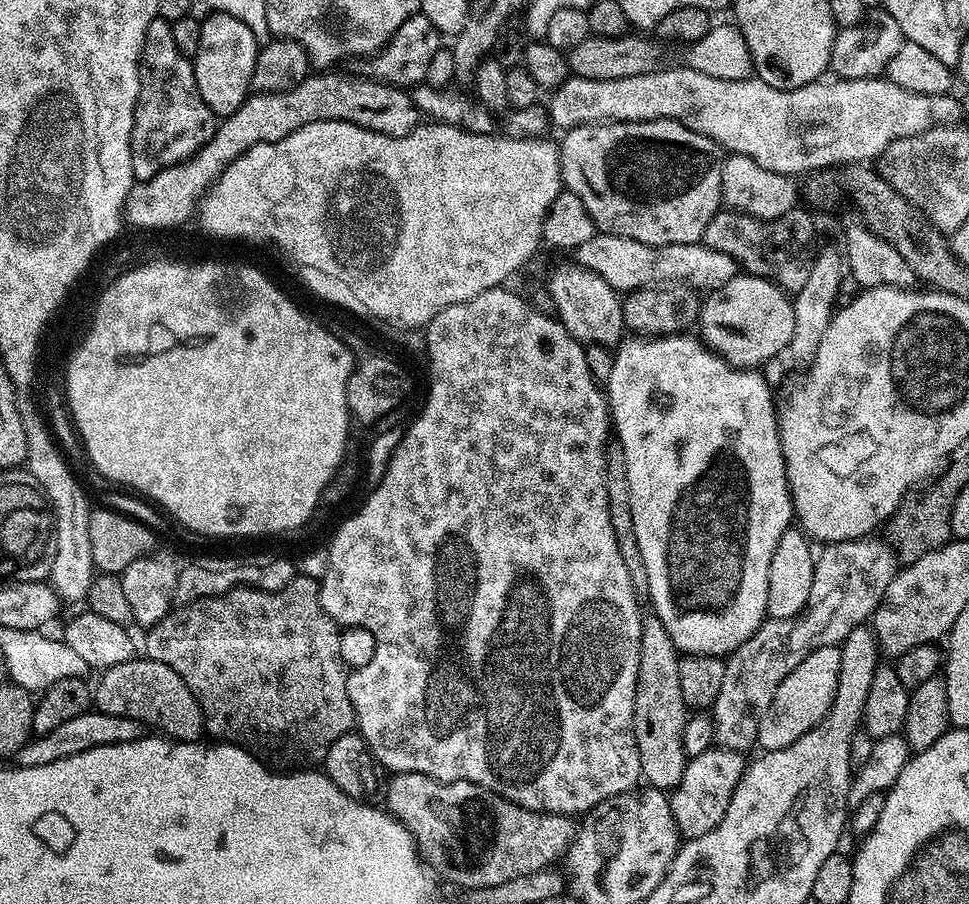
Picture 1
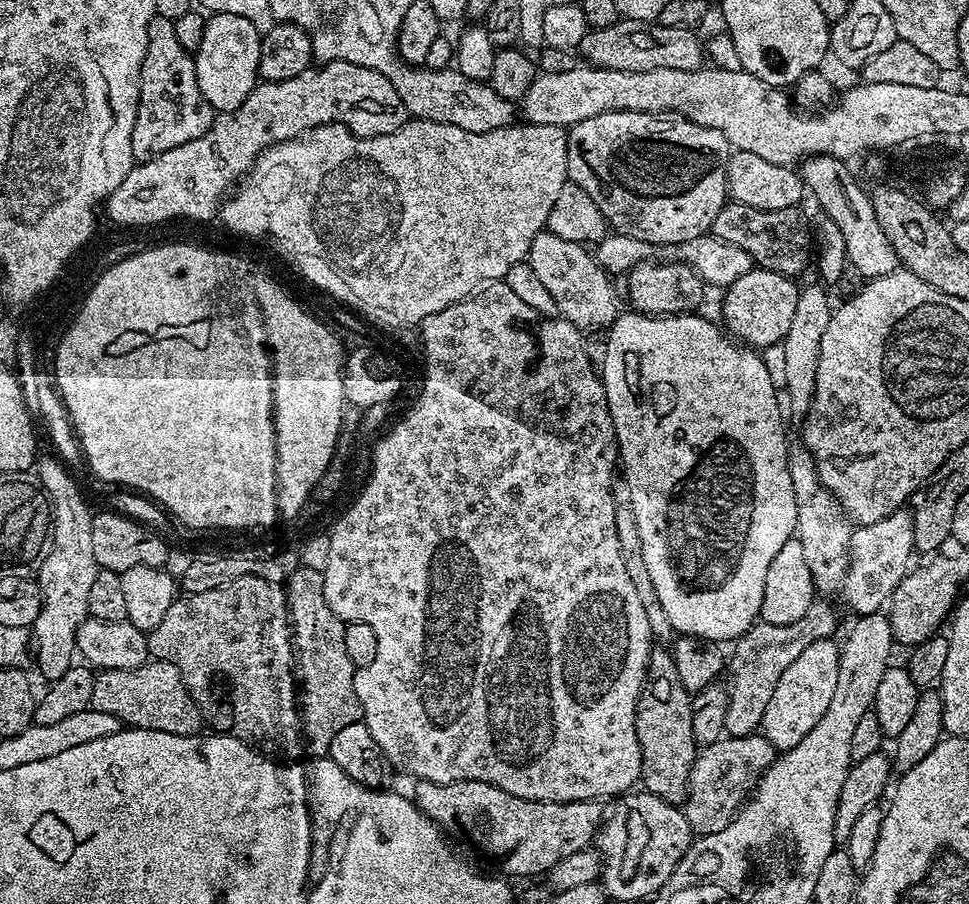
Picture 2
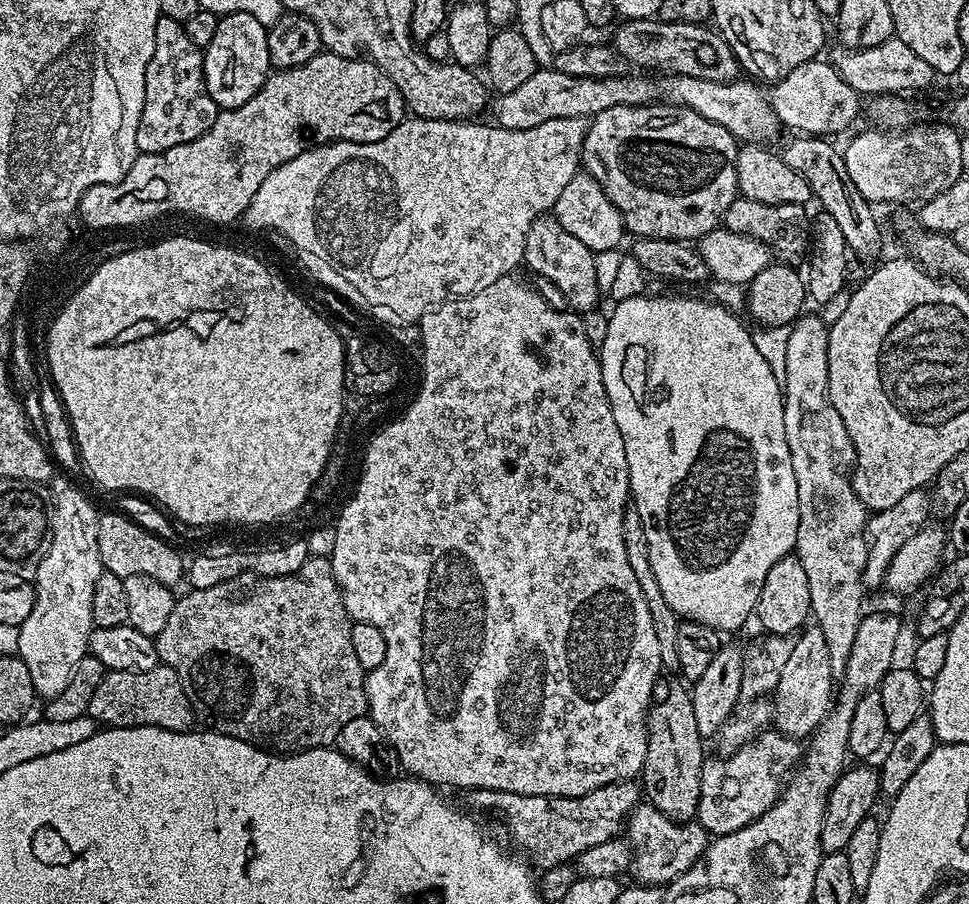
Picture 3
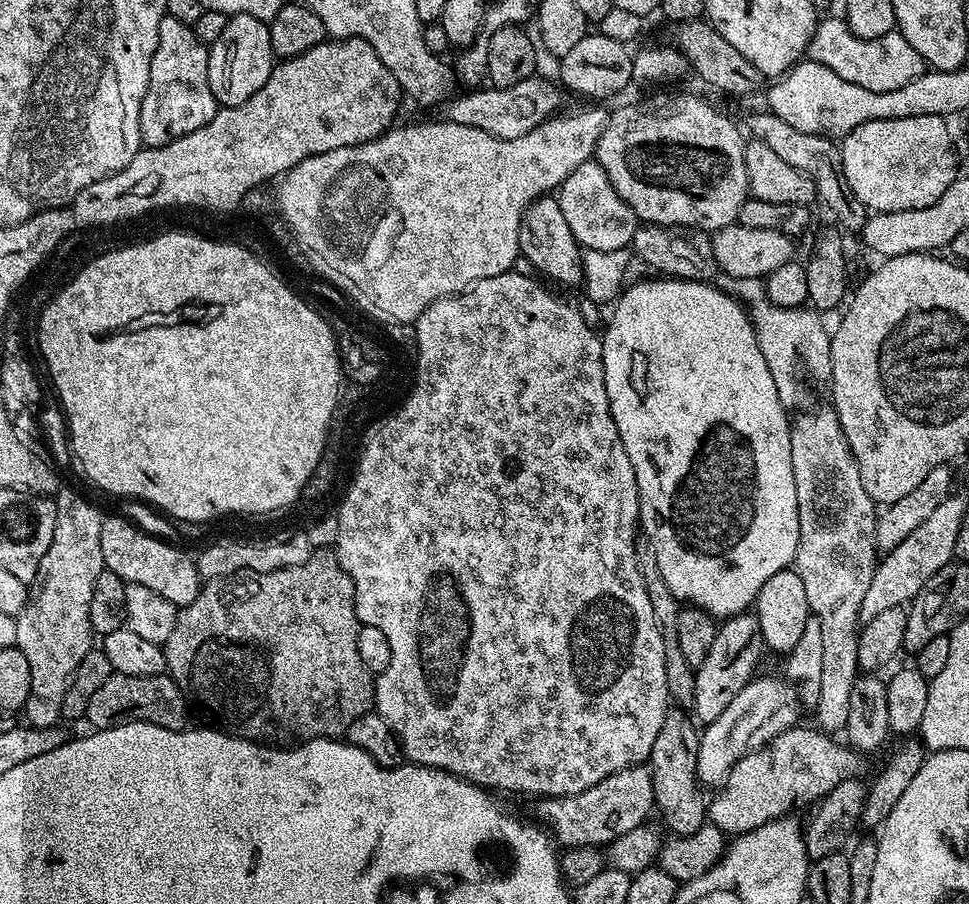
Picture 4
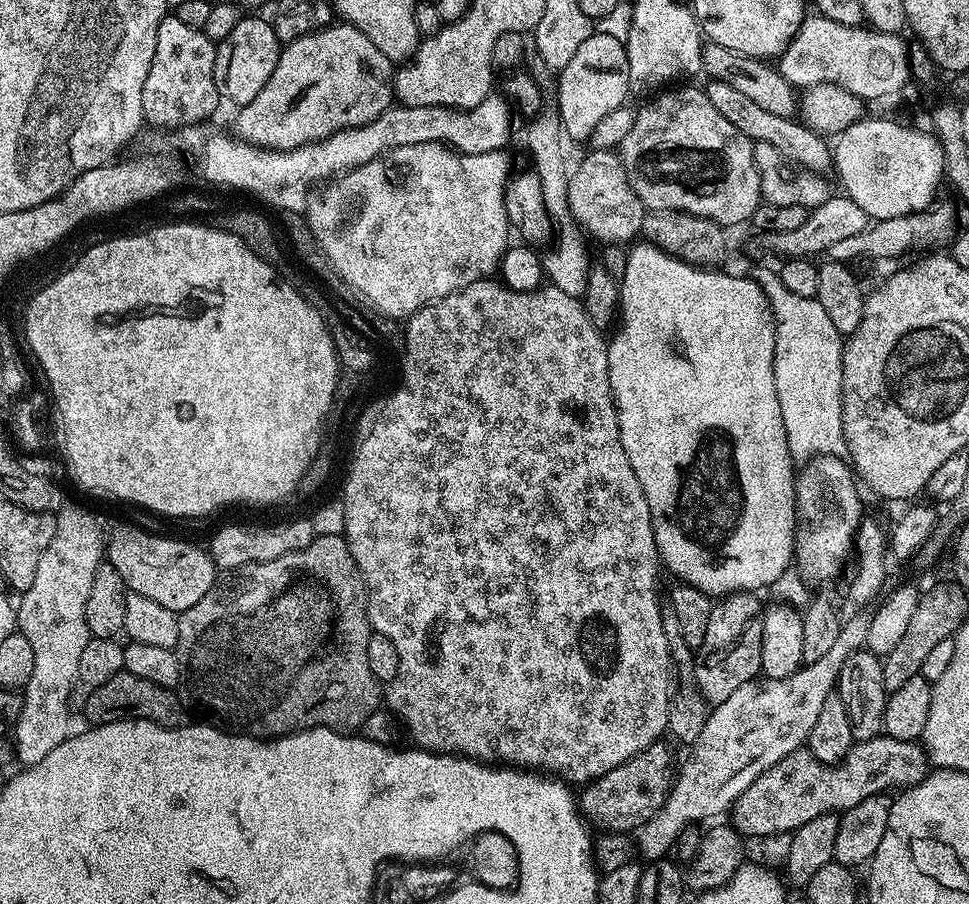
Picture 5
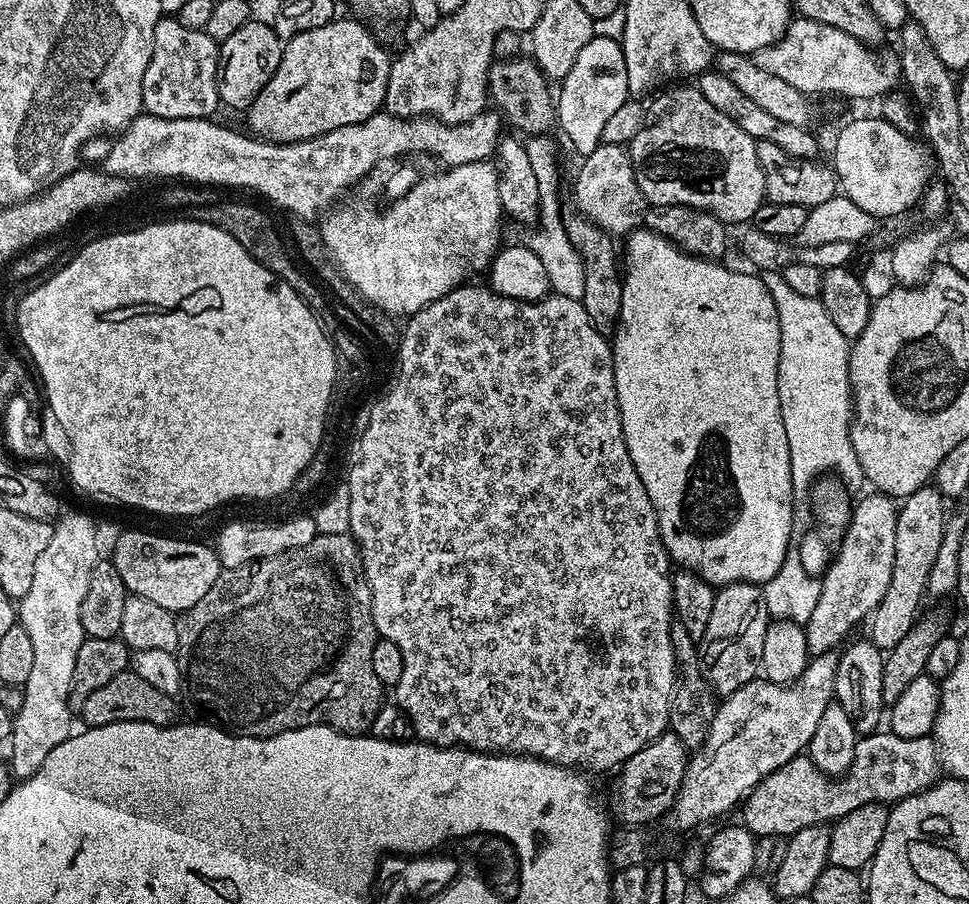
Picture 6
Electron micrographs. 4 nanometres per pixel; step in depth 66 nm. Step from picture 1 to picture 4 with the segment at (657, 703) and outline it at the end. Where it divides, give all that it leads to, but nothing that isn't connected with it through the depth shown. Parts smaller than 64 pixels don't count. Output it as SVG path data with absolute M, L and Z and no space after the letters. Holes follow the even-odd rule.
M669 707L662 718L662 730L658 730L658 738L654 738L650 767L656 799L654 808L658 816L660 812L663 827L668 827L672 836L689 836L706 823L706 796L700 793L702 785L696 778L699 745L700 732L693 717L683 707Z

